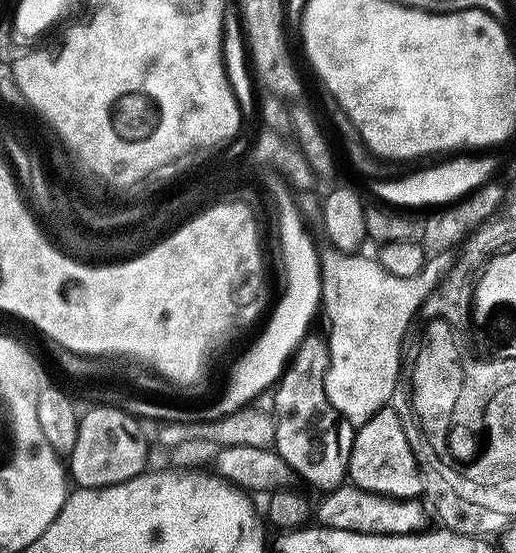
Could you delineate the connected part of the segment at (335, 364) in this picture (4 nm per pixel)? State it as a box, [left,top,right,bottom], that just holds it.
[323,251,453,427]

